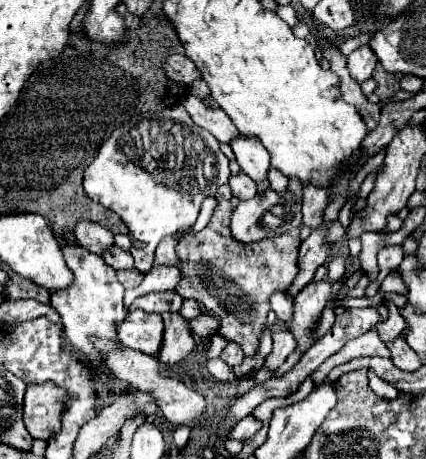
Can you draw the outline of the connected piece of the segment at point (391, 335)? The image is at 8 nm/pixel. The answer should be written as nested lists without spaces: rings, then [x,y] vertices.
[[[388,301],[388,310],[388,319],[376,325],[378,335],[385,343],[397,338],[406,327],[405,321],[393,301]]]

